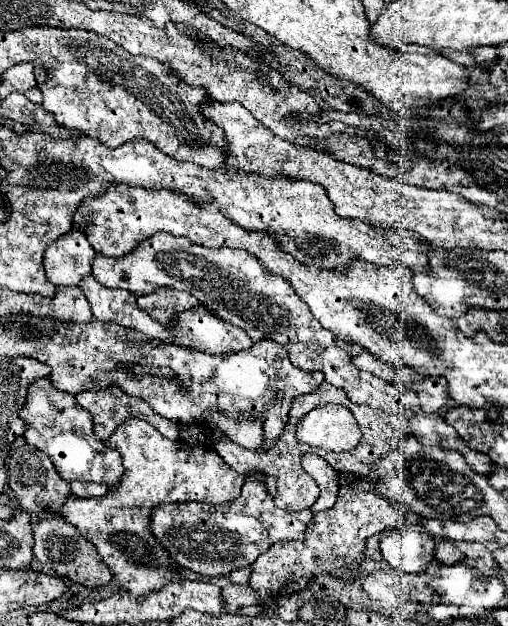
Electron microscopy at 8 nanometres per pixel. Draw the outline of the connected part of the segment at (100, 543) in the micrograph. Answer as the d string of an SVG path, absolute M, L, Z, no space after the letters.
M129 419L121 427L117 427L115 435L105 441L105 445L115 447L123 457L125 475L121 477L119 485L109 489L105 497L93 497L93 499L79 499L69 495L61 515L65 521L73 523L81 535L85 535L99 551L105 565L111 569L115 579L123 585L125 591L131 591L133 595L147 595L151 591L161 589L163 585L171 581L179 581L179 569L169 559L169 553L155 541L155 537L149 531L149 515L151 509L159 503L173 503L173 501L203 501L211 505L219 505L225 501L233 501L239 497L241 487L245 483L243 475L237 475L231 467L225 465L225 461L207 445L203 447L189 447L181 441L171 441L163 437L153 425L141 421L141 419Z

